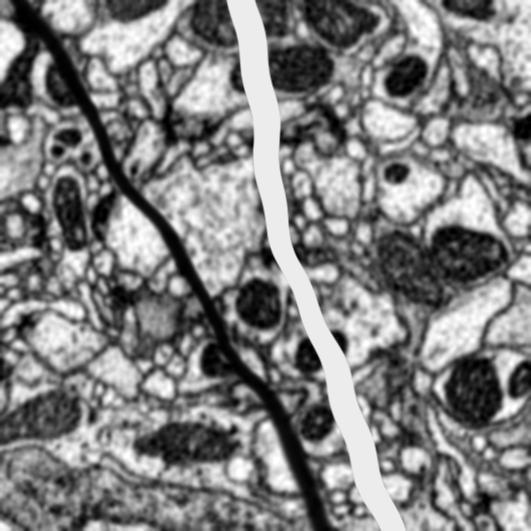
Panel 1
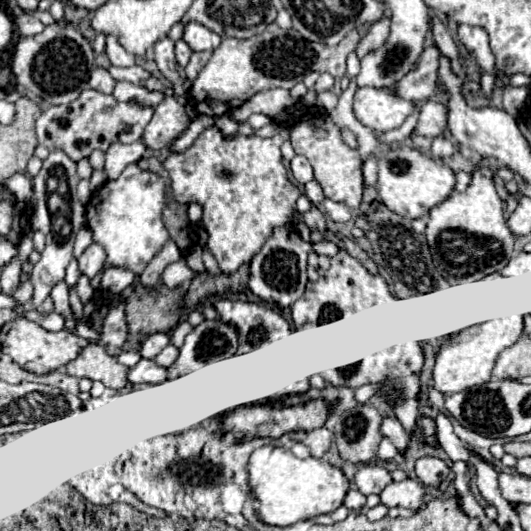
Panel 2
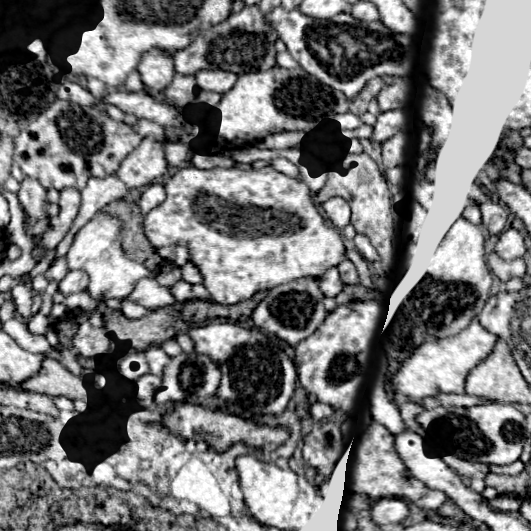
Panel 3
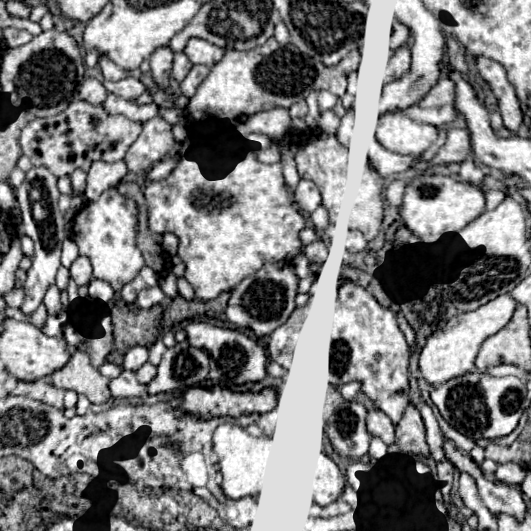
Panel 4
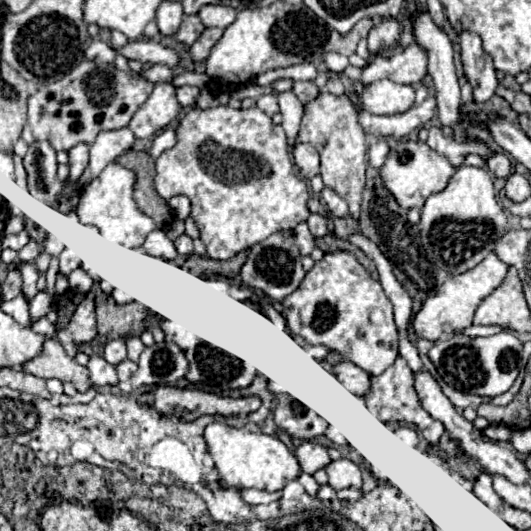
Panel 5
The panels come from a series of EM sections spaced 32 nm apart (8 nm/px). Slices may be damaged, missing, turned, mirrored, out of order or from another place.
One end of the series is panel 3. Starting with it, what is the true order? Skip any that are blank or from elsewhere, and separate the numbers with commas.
3, 5, 4, 2, 1

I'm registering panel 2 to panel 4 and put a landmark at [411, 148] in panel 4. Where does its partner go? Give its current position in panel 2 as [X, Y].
[388, 123]

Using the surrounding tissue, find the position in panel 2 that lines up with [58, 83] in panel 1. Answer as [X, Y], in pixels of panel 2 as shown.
[43, 73]

